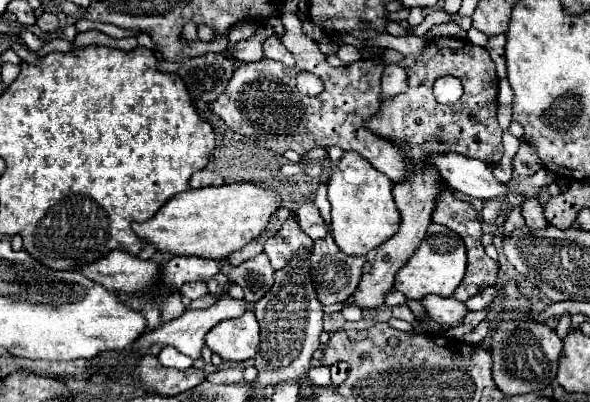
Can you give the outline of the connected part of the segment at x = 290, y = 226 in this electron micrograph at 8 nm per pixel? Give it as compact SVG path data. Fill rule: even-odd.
M290 215L282 225L282 229L266 241L264 253L268 255L274 269L284 269L302 251L310 249L312 253L312 245L314 245L312 239L300 233L300 225L296 225L294 215Z

